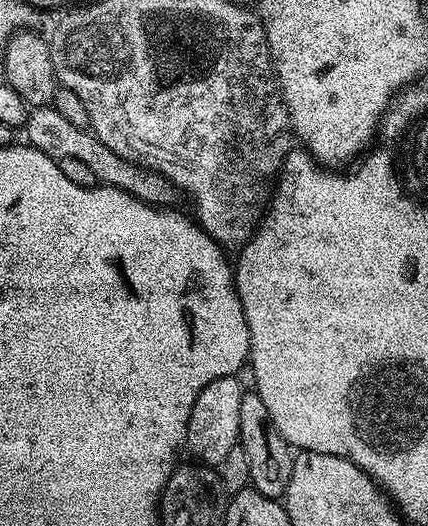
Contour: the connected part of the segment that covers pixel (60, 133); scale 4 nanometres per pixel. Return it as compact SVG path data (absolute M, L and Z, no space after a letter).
M53 105L32 108L28 112L23 131L27 133L28 144L43 154L47 154L55 160L78 159L92 170L96 182L125 190L127 193L133 194L139 201L156 207L174 208L178 206L177 203L180 199L183 199L182 190L171 181L170 177L163 173L153 172L151 169L117 155L111 148L106 147L105 143L101 143L99 137L96 137L90 130L70 123L65 116L56 111Z

